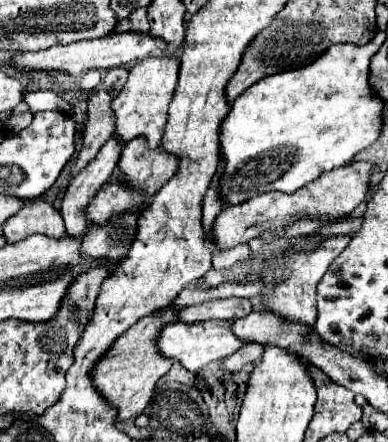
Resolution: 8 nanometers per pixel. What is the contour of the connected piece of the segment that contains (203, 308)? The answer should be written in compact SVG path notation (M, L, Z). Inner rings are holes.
M217 298L179 310L177 322L193 324L193 322L203 322L213 318L231 320L231 318L239 318L239 314L249 314L251 310L253 310L251 302L245 298Z

